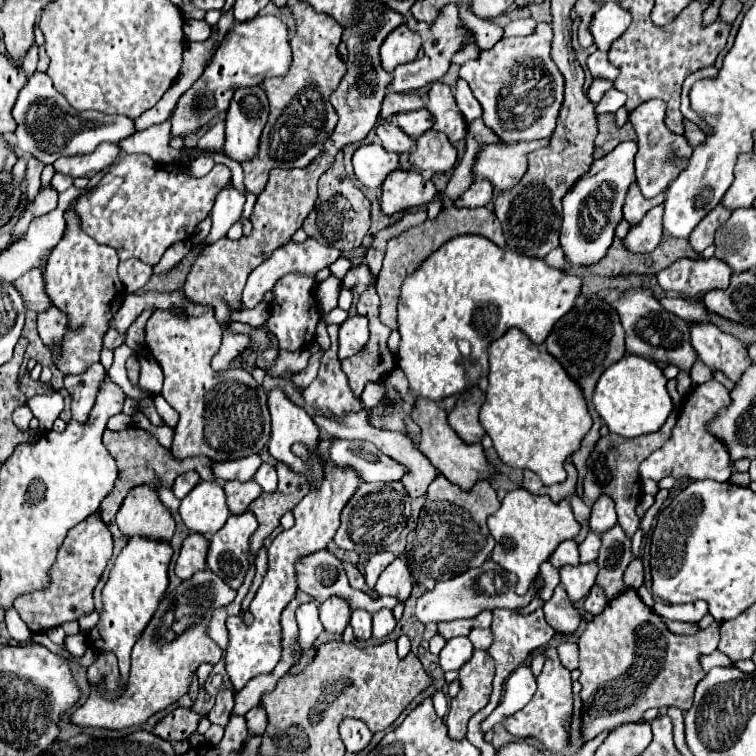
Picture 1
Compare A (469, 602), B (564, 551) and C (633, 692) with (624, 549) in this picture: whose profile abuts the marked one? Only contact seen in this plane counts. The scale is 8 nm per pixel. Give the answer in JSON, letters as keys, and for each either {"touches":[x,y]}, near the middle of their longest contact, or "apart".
{"A":"apart","B":"apart","C":{"touches":[617,595]}}

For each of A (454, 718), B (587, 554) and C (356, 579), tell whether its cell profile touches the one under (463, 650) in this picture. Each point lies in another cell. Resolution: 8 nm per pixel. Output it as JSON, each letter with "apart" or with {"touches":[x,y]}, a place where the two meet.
{"A":{"touches":[468,660]},"B":"apart","C":"apart"}

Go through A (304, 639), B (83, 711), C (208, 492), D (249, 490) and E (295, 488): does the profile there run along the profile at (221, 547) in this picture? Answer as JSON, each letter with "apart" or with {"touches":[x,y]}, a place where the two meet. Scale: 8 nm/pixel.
{"A":"apart","B":{"touches":[221,578]},"C":{"touches":[221,527]},"D":{"touches":[240,512]},"E":{"touches":[255,530]}}

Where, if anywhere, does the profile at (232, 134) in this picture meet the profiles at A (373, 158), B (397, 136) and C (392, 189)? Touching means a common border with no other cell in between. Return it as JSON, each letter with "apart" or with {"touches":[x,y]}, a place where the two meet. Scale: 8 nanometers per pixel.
{"A":"apart","B":"apart","C":"apart"}

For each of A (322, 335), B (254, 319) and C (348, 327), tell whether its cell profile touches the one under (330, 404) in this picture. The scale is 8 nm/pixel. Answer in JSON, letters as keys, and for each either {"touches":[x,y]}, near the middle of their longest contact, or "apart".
{"A":{"touches":[329,337]},"B":"apart","C":{"touches":[338,343]}}

